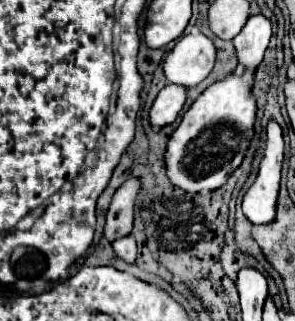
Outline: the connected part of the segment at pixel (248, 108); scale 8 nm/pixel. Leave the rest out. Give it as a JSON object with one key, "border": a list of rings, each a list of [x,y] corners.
{"border":[[[231,72],[227,78],[211,84],[205,92],[201,92],[201,96],[185,112],[177,130],[171,134],[171,140],[165,152],[169,180],[185,192],[203,192],[203,190],[221,188],[231,176],[231,172],[237,170],[239,164],[243,162],[243,156],[255,134],[255,128],[253,128],[255,118],[257,118],[257,100],[253,98],[253,84],[249,80],[243,80],[243,74]]]}

